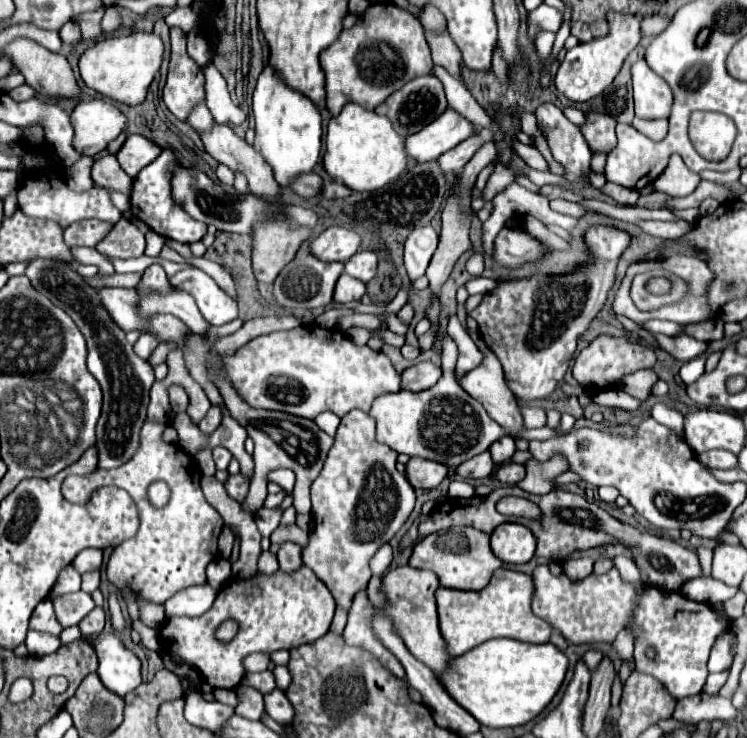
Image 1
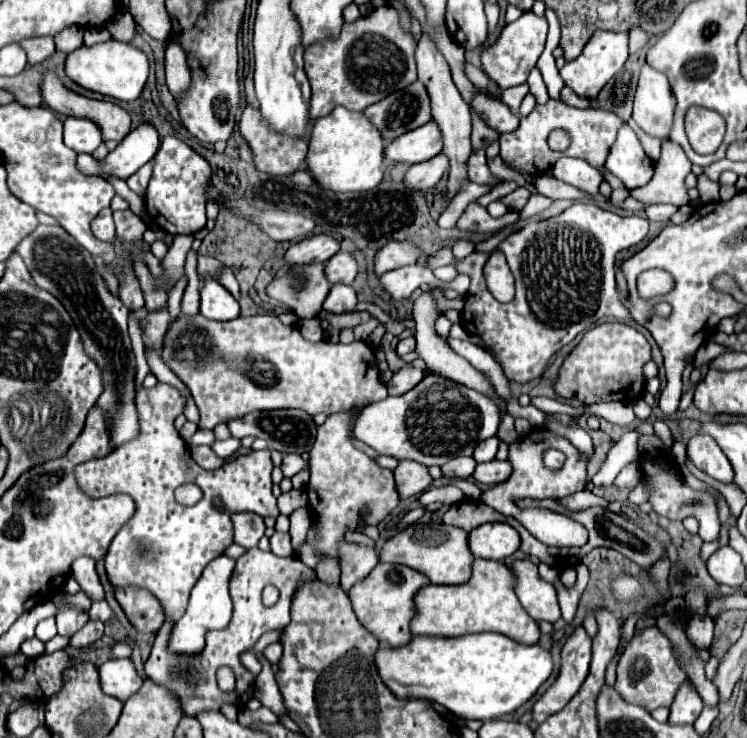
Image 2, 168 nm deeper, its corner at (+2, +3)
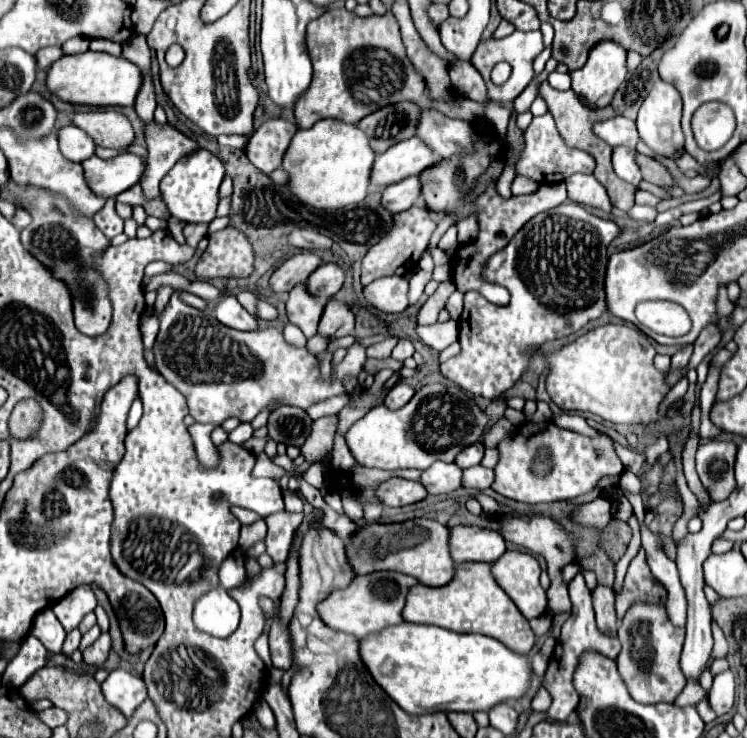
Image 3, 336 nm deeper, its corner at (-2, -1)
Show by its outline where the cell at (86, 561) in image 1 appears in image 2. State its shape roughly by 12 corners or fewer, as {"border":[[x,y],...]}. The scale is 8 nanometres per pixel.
{"border":[[77,558],[71,574],[91,600],[103,598],[95,560]]}

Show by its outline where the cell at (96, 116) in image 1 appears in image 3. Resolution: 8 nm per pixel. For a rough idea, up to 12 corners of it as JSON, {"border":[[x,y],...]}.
{"border":[[77,126],[57,132],[59,150],[71,162],[95,154],[95,142]]}

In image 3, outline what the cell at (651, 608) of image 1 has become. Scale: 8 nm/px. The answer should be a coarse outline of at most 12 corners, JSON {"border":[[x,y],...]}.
{"border":[[507,550],[491,574],[527,620],[547,612],[535,556]]}

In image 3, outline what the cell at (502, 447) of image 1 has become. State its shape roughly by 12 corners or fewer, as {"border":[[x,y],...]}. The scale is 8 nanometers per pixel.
{"border":[[481,442],[469,444],[455,456],[455,464],[463,468],[477,466],[483,458]]}

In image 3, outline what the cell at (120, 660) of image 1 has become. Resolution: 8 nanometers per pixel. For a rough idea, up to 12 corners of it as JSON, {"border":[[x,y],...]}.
{"border":[[119,668],[101,684],[125,718],[147,698],[143,678]]}

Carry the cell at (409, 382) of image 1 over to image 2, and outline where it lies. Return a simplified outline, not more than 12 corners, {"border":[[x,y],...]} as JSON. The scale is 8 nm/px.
{"border":[[405,366],[387,382],[389,394],[409,392],[429,372]]}

